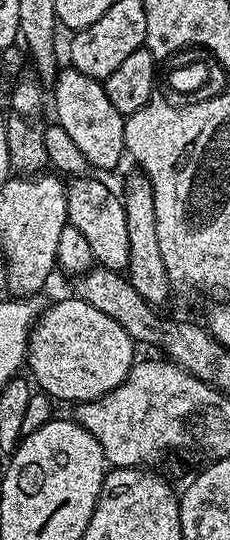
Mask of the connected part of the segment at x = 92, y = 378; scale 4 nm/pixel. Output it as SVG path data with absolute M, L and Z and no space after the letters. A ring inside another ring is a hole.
M69 295L37 317L28 337L26 369L31 380L57 402L97 401L128 378L138 357L136 349L137 342L110 315L90 307L81 297Z

